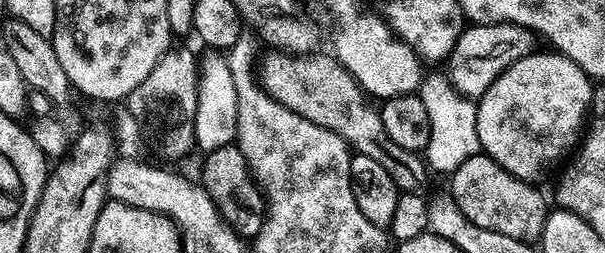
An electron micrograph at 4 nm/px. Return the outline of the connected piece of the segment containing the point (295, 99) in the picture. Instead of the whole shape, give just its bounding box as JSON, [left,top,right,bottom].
[256,49,428,192]

